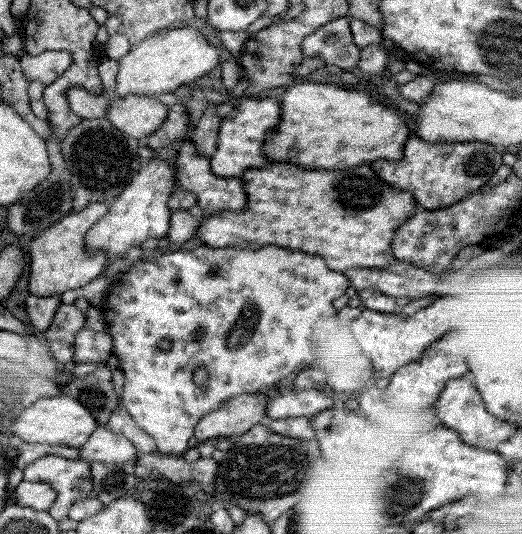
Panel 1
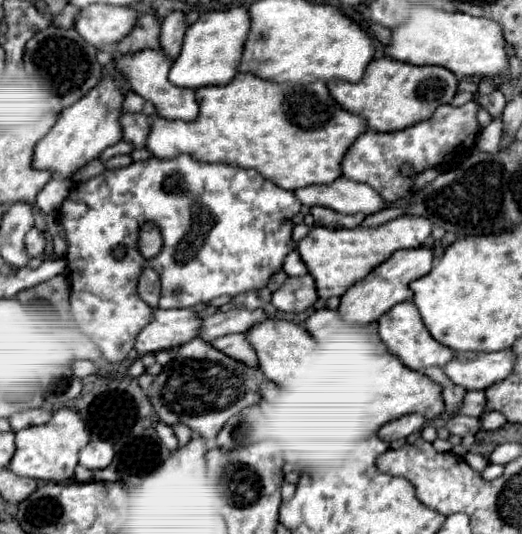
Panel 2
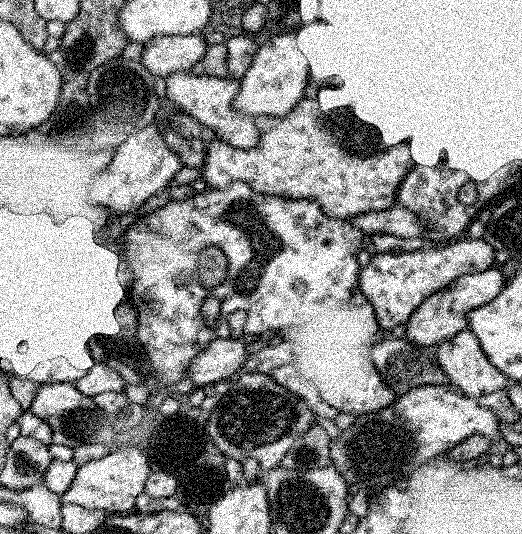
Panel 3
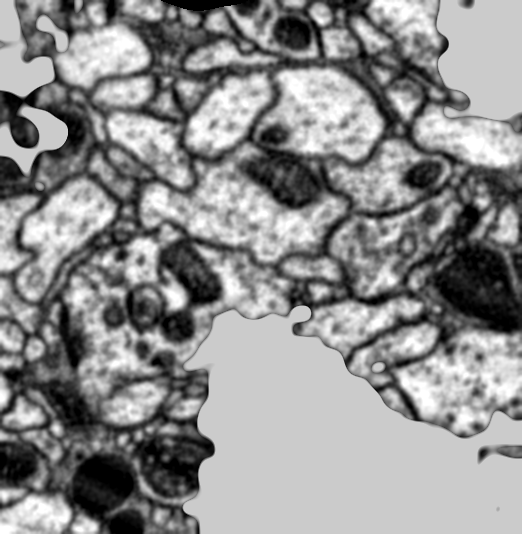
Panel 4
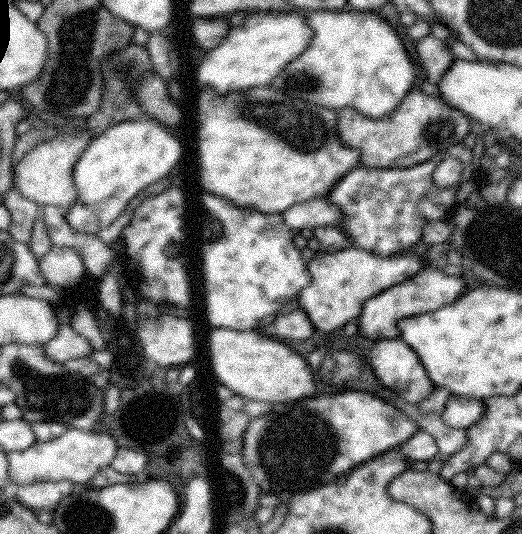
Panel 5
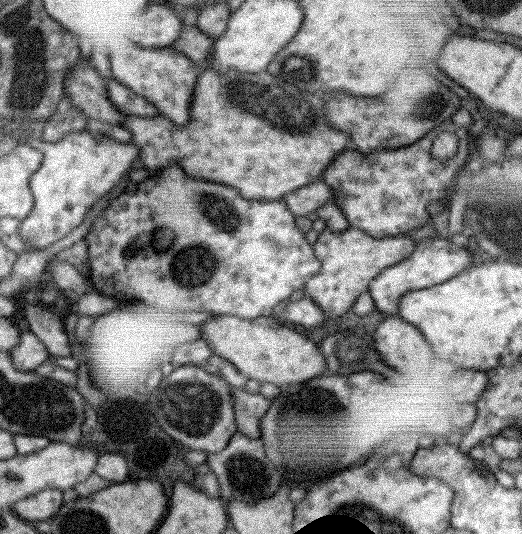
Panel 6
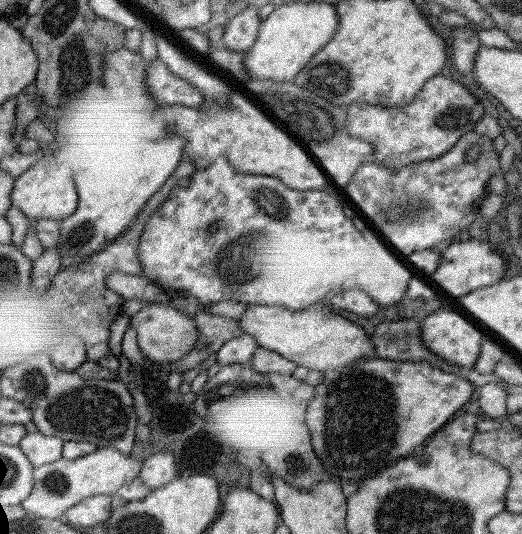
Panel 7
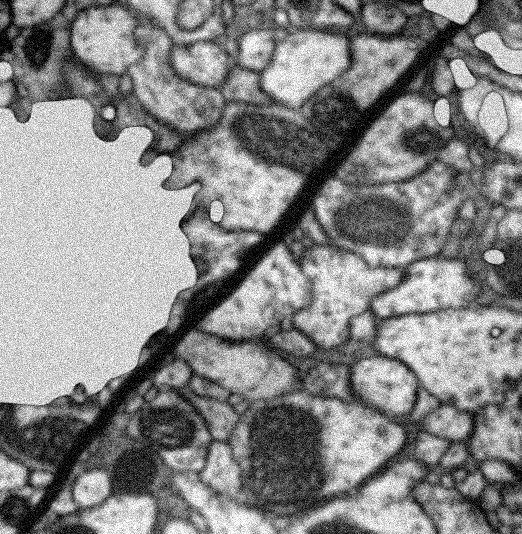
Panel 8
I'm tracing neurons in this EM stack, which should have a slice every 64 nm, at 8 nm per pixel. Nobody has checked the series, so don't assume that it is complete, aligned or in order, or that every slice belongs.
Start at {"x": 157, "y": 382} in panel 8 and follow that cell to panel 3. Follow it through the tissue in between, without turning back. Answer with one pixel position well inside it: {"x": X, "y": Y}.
{"x": 266, "y": 362}

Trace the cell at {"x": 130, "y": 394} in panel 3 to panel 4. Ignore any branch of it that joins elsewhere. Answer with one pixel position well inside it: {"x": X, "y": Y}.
{"x": 56, "y": 427}

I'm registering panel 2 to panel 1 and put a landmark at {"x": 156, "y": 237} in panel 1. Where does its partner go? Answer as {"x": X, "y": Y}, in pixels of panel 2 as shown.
{"x": 111, "y": 145}

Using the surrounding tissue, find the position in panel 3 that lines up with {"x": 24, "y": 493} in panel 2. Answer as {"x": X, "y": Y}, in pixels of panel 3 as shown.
{"x": 88, "y": 523}

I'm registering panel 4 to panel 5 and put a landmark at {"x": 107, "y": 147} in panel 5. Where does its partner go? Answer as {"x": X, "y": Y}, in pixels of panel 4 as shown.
{"x": 47, "y": 214}

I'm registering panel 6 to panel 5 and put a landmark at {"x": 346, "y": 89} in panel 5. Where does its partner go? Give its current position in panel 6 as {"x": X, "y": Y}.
{"x": 336, "y": 71}

